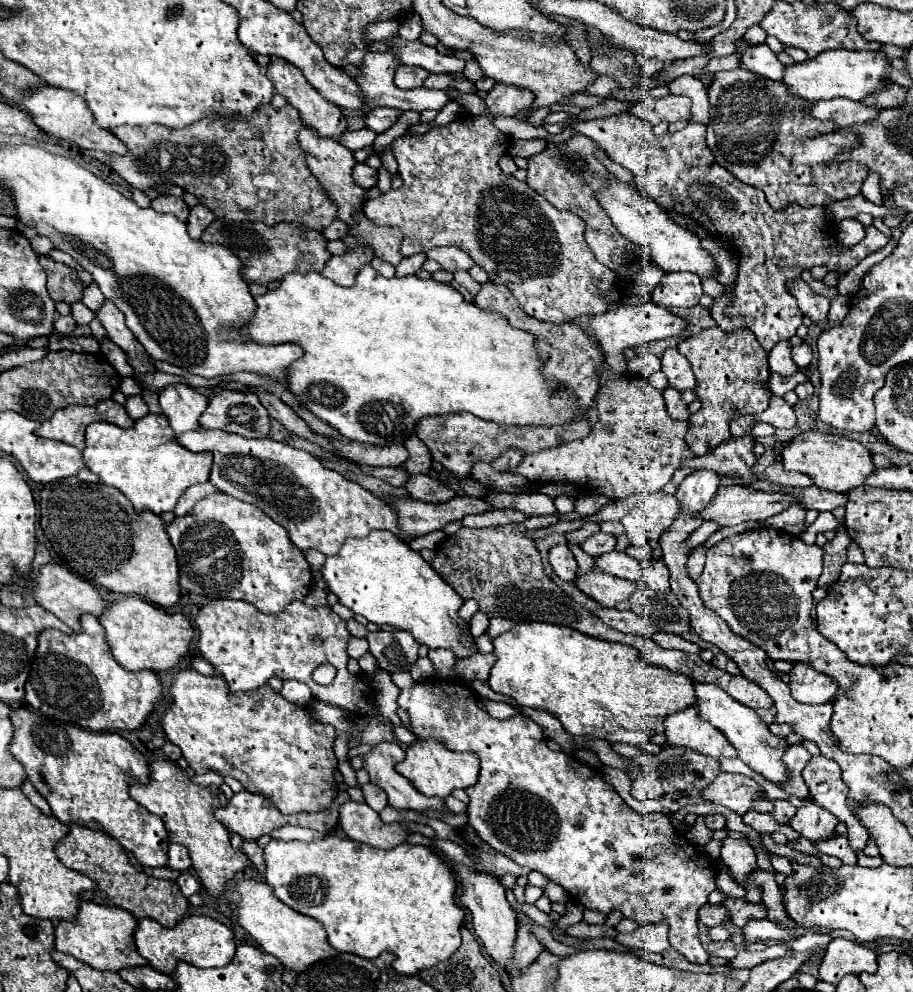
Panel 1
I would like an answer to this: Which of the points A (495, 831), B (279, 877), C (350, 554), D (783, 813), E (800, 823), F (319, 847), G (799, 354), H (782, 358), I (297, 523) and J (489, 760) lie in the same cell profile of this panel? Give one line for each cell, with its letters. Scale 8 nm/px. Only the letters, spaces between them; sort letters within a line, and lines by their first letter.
A J
B F
C
D
E
G
H
I

